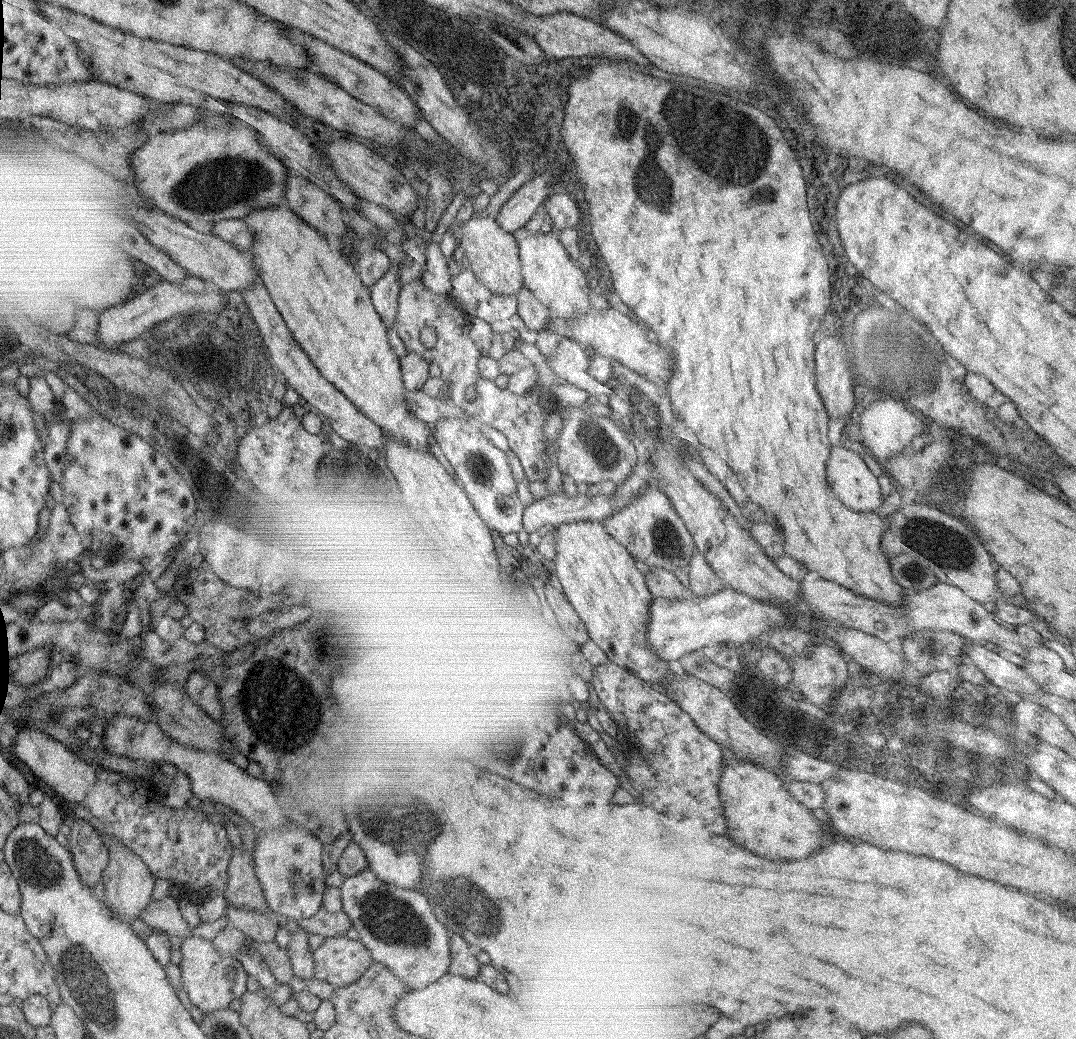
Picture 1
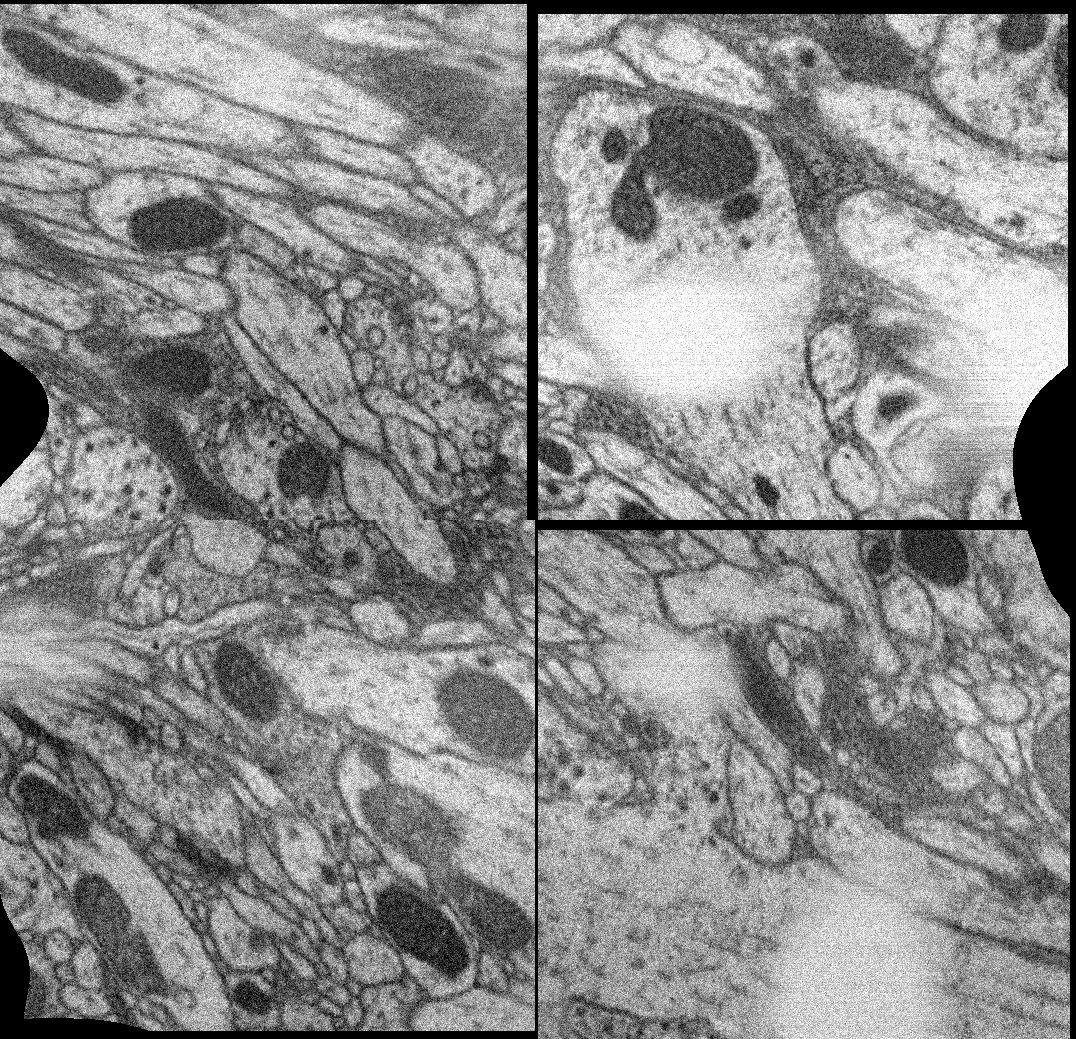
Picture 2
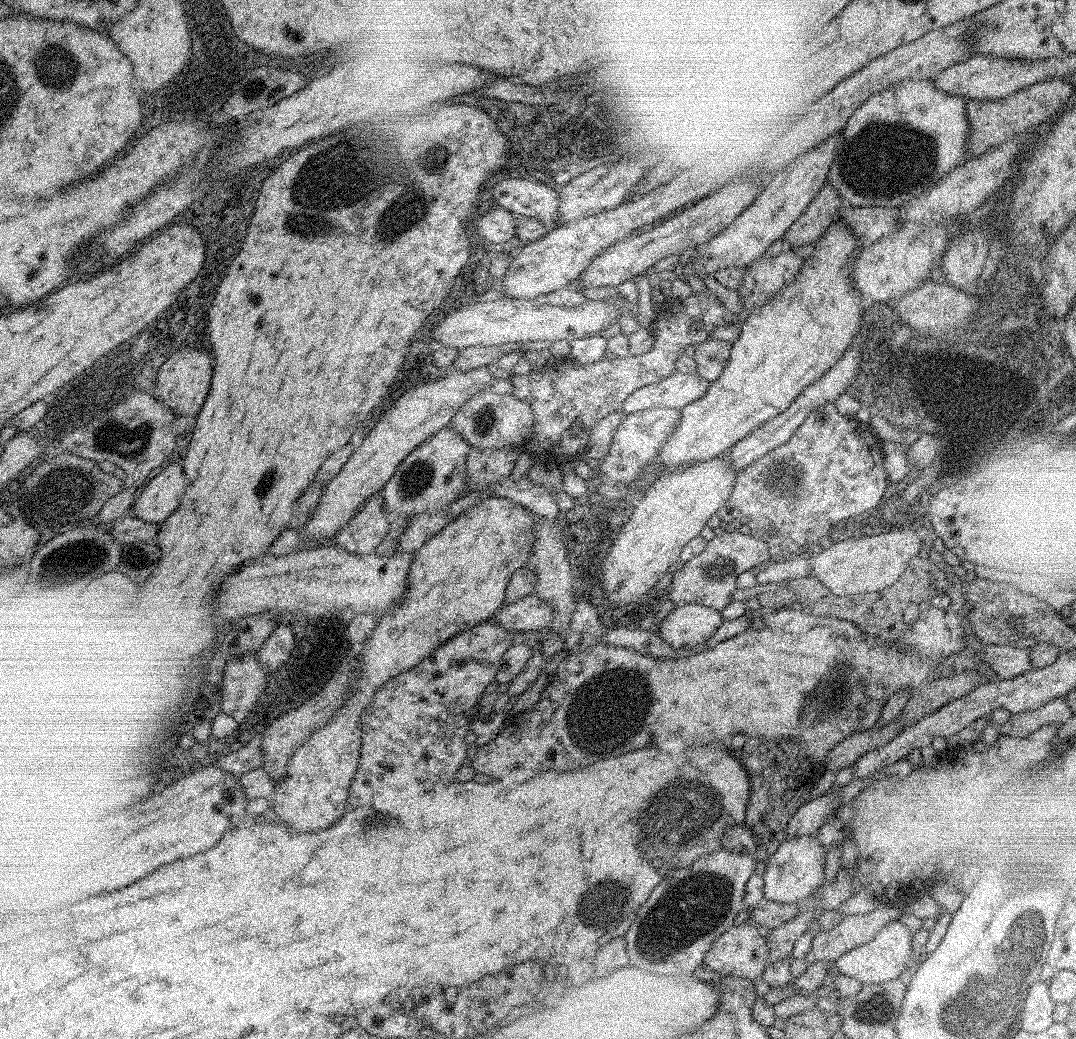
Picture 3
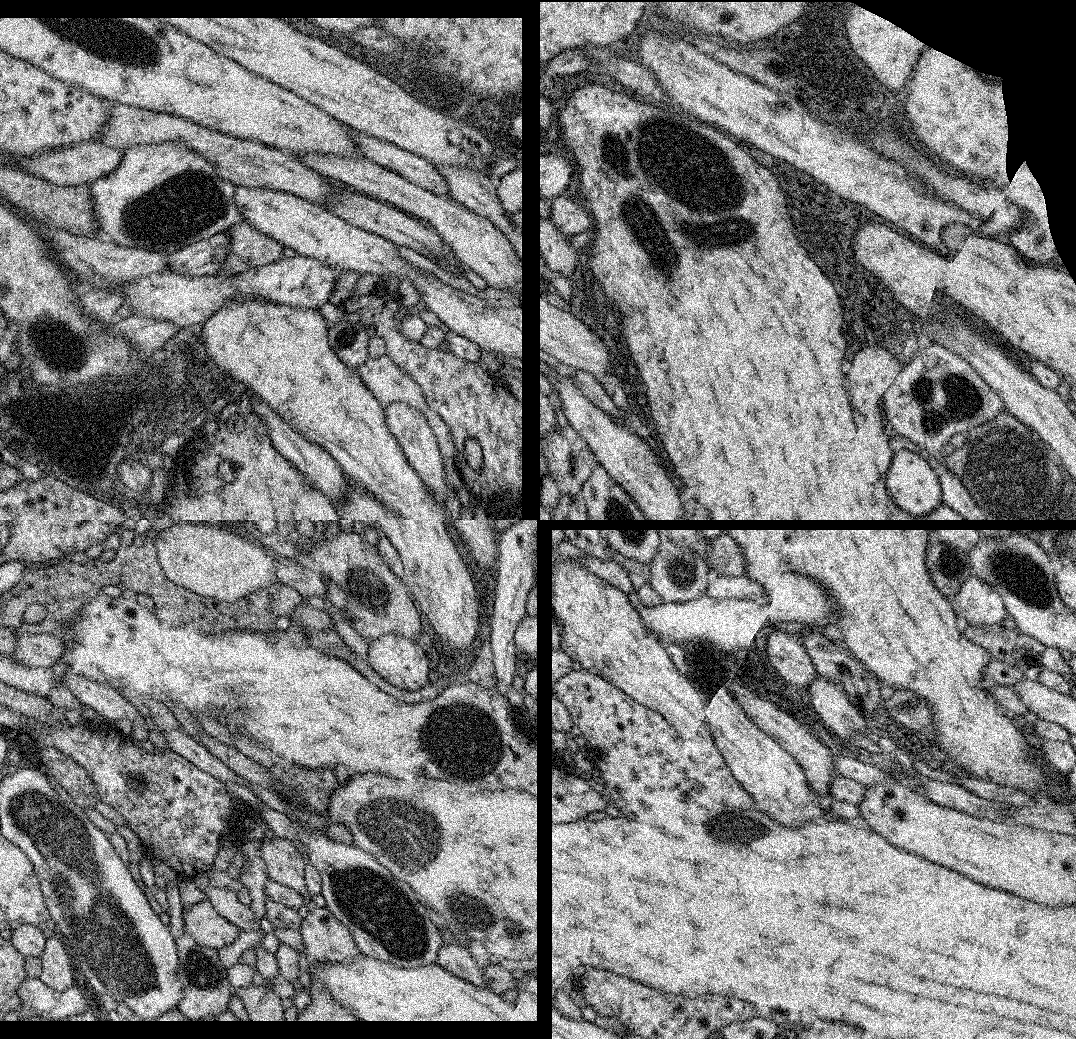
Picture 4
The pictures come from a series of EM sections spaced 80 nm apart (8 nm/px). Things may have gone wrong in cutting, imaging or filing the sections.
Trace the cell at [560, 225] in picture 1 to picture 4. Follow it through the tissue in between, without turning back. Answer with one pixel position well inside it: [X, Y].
[567, 217]

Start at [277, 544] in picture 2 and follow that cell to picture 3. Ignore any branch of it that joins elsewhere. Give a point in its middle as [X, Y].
[777, 572]

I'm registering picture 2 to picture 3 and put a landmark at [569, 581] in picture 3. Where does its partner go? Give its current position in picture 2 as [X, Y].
[501, 579]

